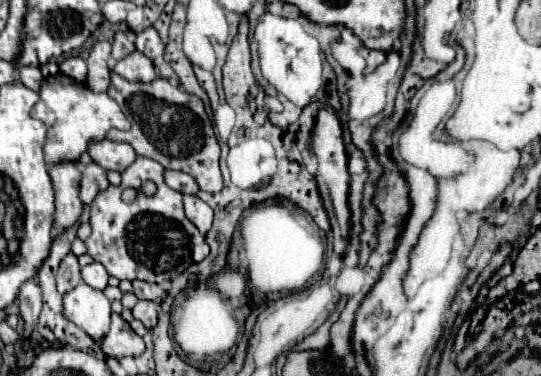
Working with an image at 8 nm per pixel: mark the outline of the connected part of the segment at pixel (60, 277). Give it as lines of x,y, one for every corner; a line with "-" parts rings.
69,253
63,261
61,261
61,267
59,267
59,273
57,273
57,291
59,293
67,293
71,291
75,285
81,283
81,273
79,273
79,263
77,263
77,257
73,253

